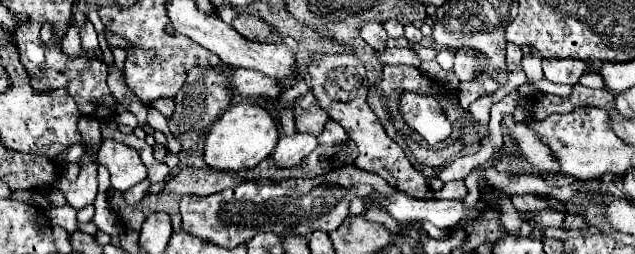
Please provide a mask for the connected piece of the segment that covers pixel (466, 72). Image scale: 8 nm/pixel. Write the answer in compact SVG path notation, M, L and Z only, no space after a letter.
M461 48L461 50L457 50L453 72L457 74L457 78L459 78L461 82L471 80L471 78L473 78L473 74L475 74L475 72L479 72L479 70L483 70L483 68L479 66L479 62L477 62L477 58L475 58L475 52L473 52L473 50L463 50L463 48Z

